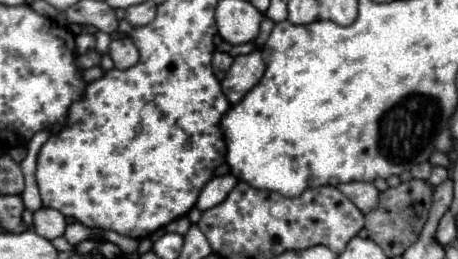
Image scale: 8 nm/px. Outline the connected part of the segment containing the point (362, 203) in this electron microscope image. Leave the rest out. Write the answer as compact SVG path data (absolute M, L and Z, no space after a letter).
M352 181L352 183L342 183L342 185L338 185L338 189L340 189L362 213L374 209L374 203L378 203L378 189L374 187L374 183L368 183L368 181Z

